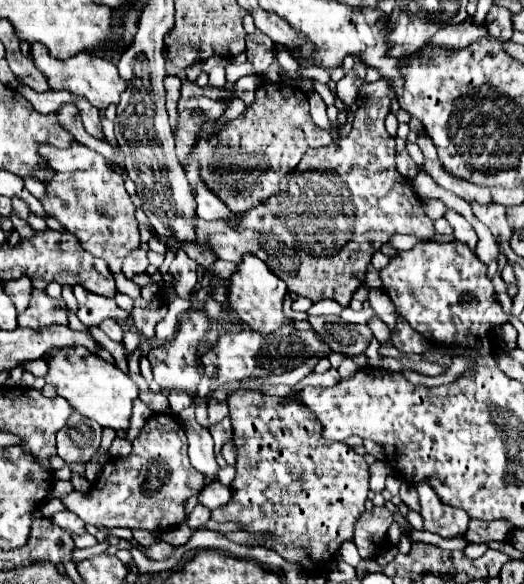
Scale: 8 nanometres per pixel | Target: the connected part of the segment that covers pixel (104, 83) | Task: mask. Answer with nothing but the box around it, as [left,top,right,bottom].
[29,44,125,110]

